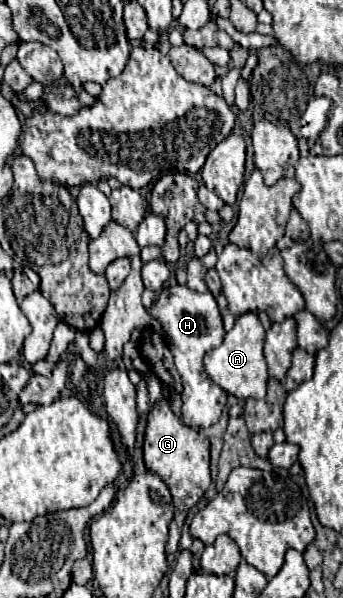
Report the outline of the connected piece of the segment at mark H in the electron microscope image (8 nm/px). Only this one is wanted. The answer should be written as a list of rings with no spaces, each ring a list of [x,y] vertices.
[[[172,285],[168,289],[162,289],[154,305],[150,307],[150,315],[156,317],[170,339],[170,351],[174,355],[174,365],[182,377],[182,421],[188,427],[200,429],[210,427],[218,421],[228,393],[210,381],[210,377],[204,373],[204,353],[218,347],[226,335],[222,313],[218,309],[218,303],[210,291],[196,293],[190,291],[184,285]]]

